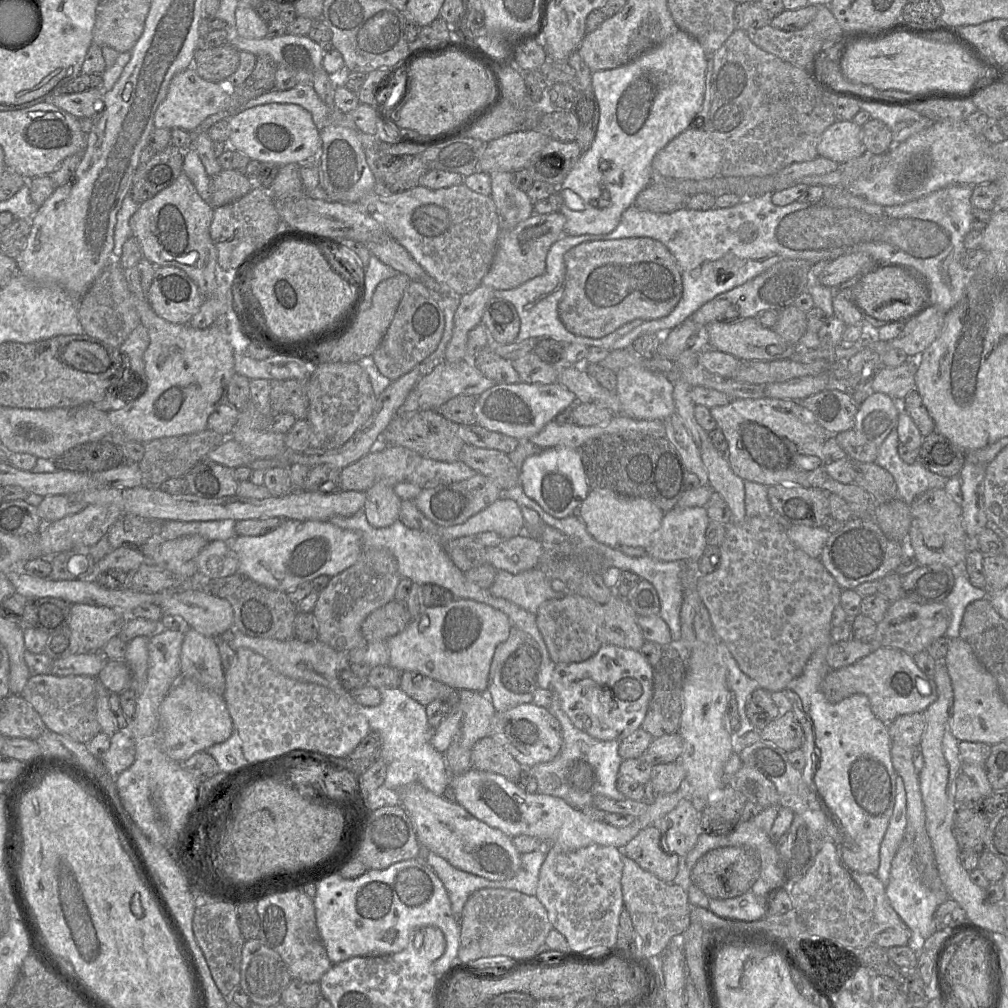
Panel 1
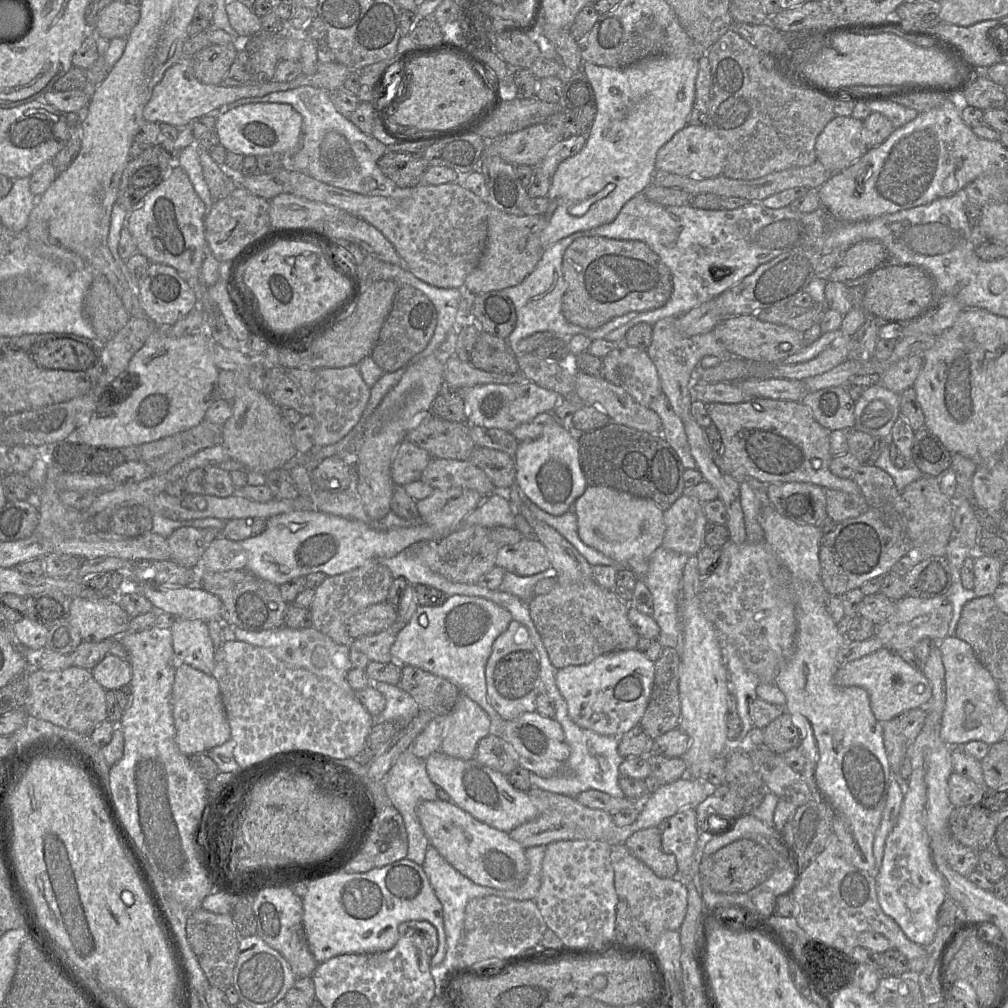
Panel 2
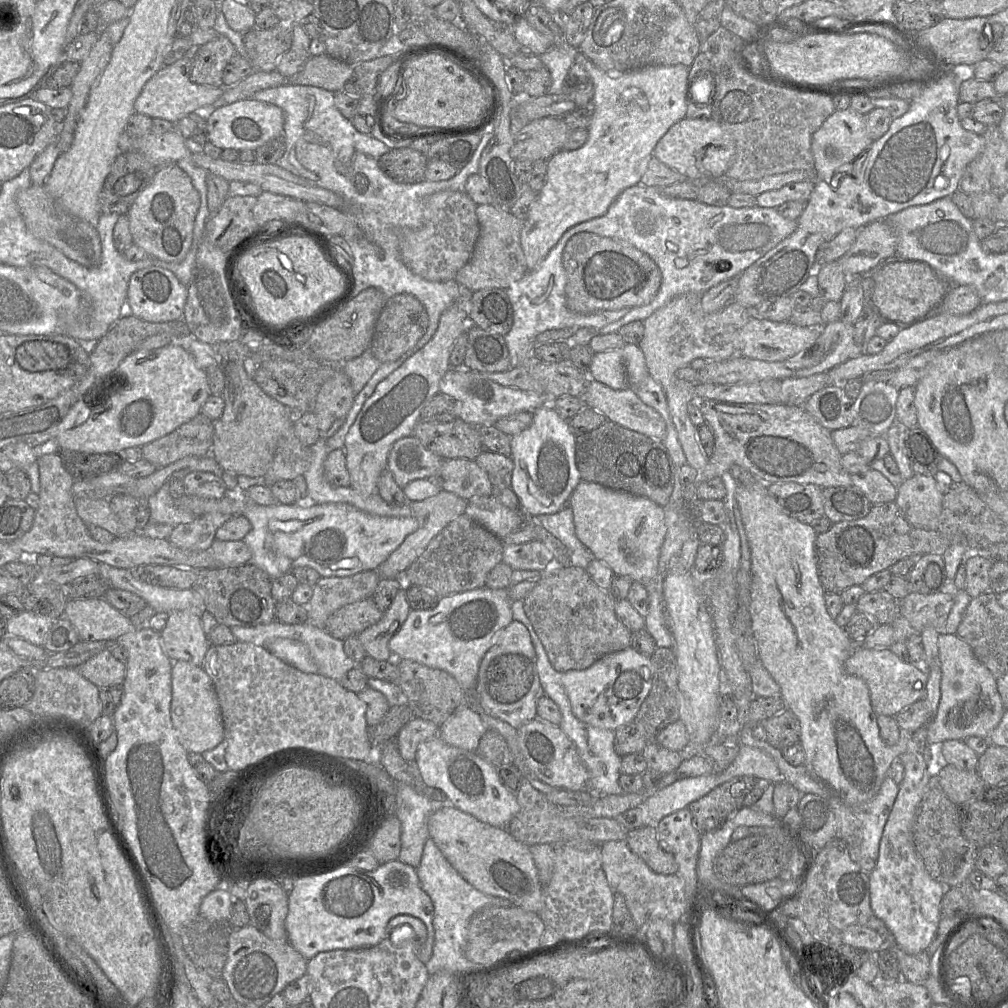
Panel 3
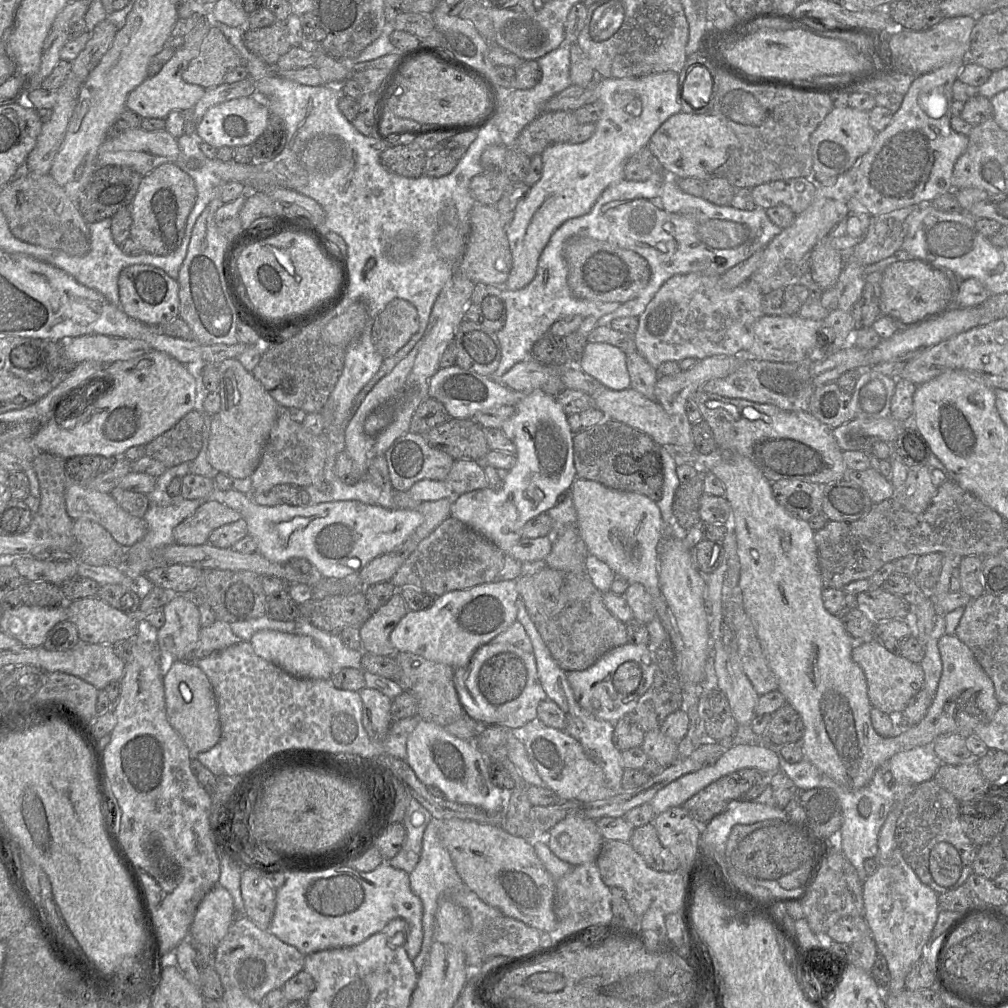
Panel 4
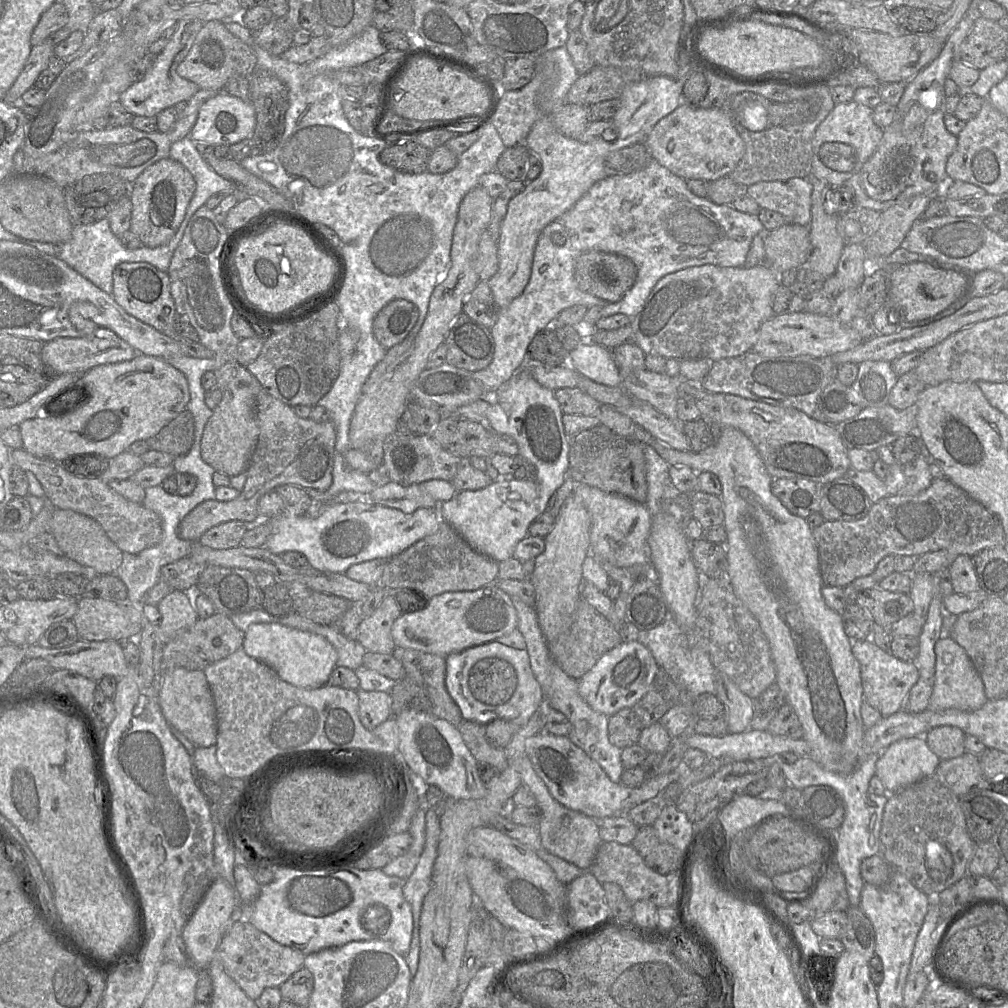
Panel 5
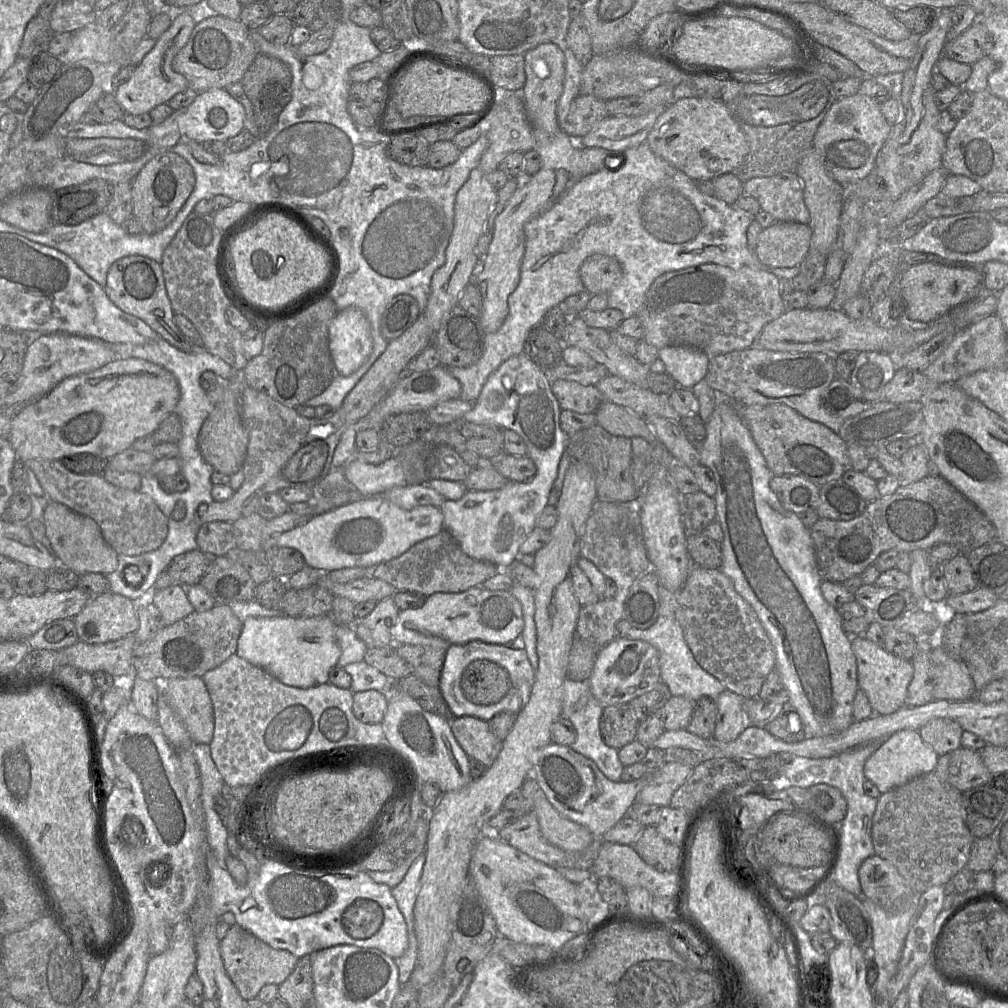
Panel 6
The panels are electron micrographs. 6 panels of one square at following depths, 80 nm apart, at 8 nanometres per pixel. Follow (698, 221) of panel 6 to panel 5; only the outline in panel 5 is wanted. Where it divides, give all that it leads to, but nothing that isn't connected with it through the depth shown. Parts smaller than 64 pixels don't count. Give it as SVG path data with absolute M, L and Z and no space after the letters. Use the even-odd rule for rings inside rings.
M656 160L643 169L625 174L607 176L591 188L564 214L548 224L540 234L532 262L531 276L521 294L502 308L496 324L490 328L495 342L491 363L483 370L472 373L486 391L495 391L509 380L527 361L527 348L534 336L551 327L560 312L574 305L606 306L601 318L625 314L634 318L643 309L647 298L657 282L664 276L679 270L712 264L720 267L743 267L753 238L765 230L757 215L736 210L732 205L718 205L708 198L693 194L686 180L676 176ZM602 251L631 259L637 267L634 285L617 302L609 303L581 291L575 281L576 260L584 252Z

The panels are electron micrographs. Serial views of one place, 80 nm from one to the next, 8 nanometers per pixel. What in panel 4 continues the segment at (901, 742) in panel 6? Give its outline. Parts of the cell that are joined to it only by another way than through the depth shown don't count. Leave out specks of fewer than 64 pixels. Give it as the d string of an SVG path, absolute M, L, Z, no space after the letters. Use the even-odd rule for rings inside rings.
M923 746L893 755L887 761L887 770L897 785L918 785L933 779L941 764L932 747Z

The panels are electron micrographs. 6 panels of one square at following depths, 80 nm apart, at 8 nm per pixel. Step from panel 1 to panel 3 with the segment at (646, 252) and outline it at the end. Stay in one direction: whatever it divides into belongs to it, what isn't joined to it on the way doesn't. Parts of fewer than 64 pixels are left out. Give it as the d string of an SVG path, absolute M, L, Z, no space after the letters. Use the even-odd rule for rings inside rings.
M580 232L573 235L569 239L569 241L567 242L563 250L563 266L566 271L566 286L565 286L566 306L571 312L582 314L582 315L589 315L589 314L599 313L603 311L614 311L614 310L619 310L623 308L633 308L633 307L647 305L657 295L662 282L661 271L658 265L649 255L645 254L644 252L640 251L636 247L624 241L614 239L611 237L600 236L598 234L591 233L591 232Z

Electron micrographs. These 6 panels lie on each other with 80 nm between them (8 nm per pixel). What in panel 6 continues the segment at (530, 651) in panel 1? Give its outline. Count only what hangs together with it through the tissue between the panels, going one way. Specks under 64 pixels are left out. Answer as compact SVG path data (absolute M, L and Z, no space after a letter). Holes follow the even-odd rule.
M521 634L504 645L474 640L449 646L441 670L439 690L452 717L473 716L490 721L501 712L517 715L528 703L535 681L535 670L524 647Z

